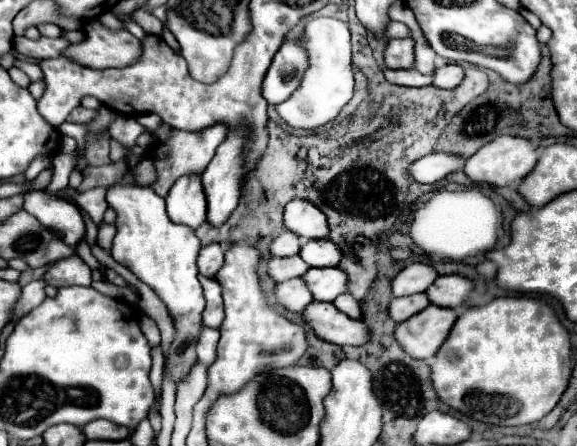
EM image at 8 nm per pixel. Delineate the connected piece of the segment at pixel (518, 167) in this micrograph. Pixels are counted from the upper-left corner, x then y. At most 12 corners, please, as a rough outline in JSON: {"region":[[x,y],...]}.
{"region":[[497,137],[465,163],[475,183],[507,187],[529,175],[537,149]]}

